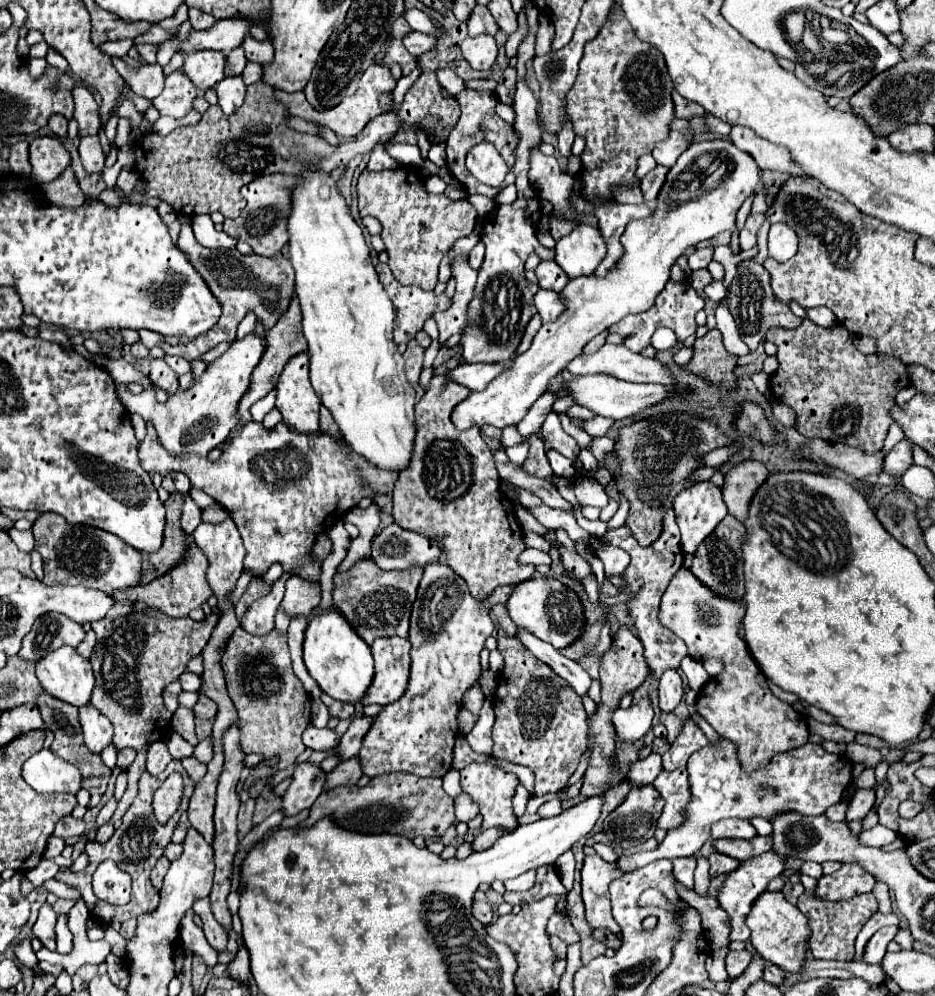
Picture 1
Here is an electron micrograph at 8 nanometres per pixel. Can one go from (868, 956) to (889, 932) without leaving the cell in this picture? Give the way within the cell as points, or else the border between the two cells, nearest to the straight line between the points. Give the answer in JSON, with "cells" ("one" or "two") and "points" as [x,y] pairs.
{"cells":"one","points":[[873,953]]}

